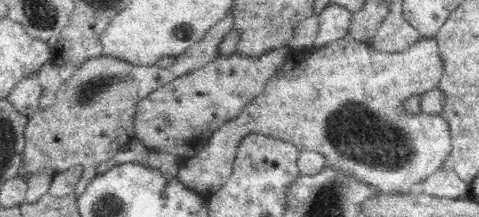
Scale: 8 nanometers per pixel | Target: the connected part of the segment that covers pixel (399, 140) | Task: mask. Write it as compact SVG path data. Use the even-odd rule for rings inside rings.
M421 37L411 48L405 49L400 53L376 51L375 49L372 49L370 45L366 45L366 43L359 42L356 39L336 40L321 48L312 46L304 50L293 50L289 53L286 63L281 65L277 69L275 76L267 82L264 91L260 95L257 95L251 102L248 102L247 106L244 107L234 119L227 121L220 129L217 129L211 135L208 145L200 153L197 153L194 157L191 157L186 162L180 164L176 176L184 182L184 186L192 188L192 190L194 190L196 194L200 194L204 200L208 199L228 181L234 167L233 163L237 155L238 147L240 147L240 141L242 141L246 135L258 133L270 135L276 139L282 139L293 143L302 151L317 151L324 155L328 167L335 169L335 171L339 171L339 173L353 175L356 179L367 183L370 187L379 191L380 194L407 194L410 189L412 189L412 185L423 182L427 177L430 177L430 175L434 174L437 170L440 170L442 168L442 163L446 161L446 158L452 151L450 126L448 125L448 120L444 119L442 114L426 114L422 111L418 113L408 112L408 110L404 110L403 105L410 96L421 96L423 93L437 88L443 74L444 62L442 62L440 48L438 48L435 38Z

